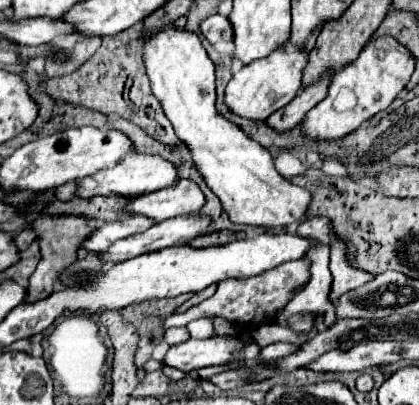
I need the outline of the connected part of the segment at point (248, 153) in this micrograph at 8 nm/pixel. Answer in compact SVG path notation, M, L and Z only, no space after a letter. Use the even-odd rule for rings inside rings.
M168 22L164 28L144 38L142 60L152 94L162 104L178 138L192 150L198 170L212 192L222 200L232 222L264 226L268 230L302 222L310 204L310 192L280 176L274 168L272 154L218 112L214 62L208 58L198 34Z

